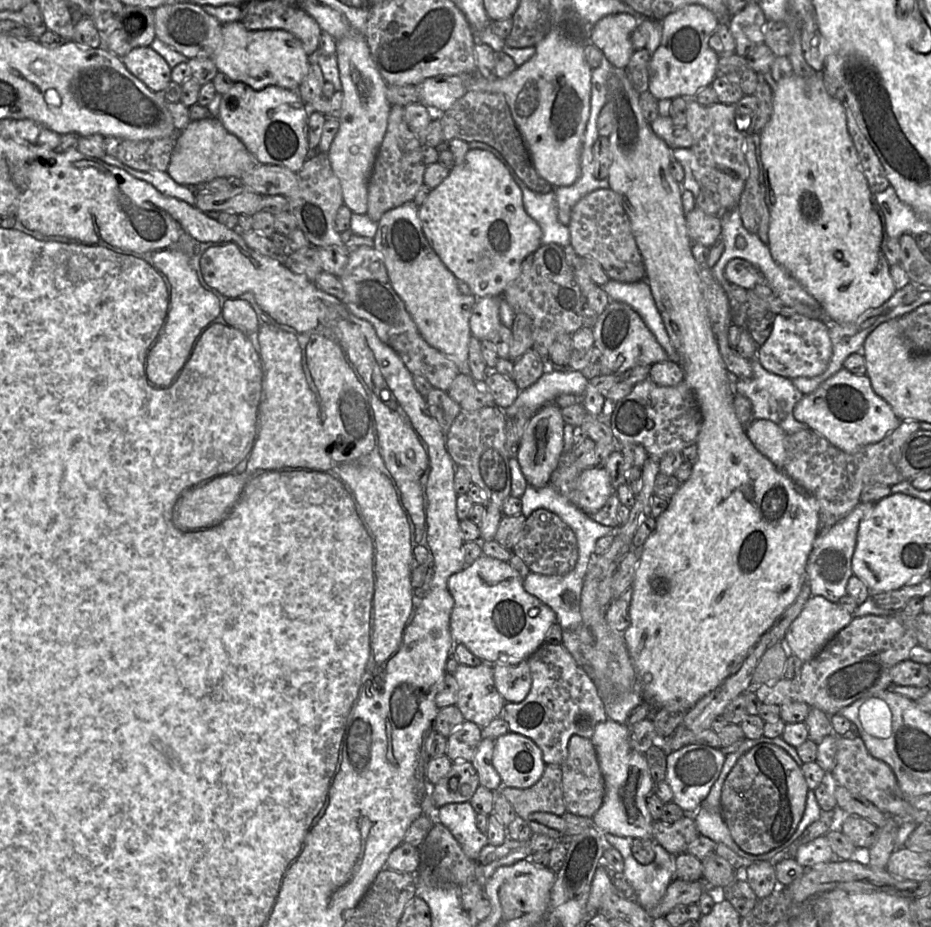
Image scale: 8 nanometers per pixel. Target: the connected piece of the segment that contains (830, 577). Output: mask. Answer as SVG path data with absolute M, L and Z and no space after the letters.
M860 502L844 518L835 523L825 534L818 534L806 566L807 581L812 596L823 596L837 603L846 594L848 579L852 573L852 556L856 545L857 531L861 520L876 502Z

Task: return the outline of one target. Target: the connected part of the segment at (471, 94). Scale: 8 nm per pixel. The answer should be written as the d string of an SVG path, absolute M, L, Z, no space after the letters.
M481 90L467 91L449 109L439 114L443 141L460 139L465 142L486 143L495 148L504 157L530 190L539 194L546 194L554 189L537 173L522 135L513 120L506 97L503 94Z

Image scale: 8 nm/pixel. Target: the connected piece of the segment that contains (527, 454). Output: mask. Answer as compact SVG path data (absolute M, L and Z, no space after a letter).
M555 403L544 405L528 420L519 442L517 460L529 485L542 488L549 483L550 476L564 452L564 425L561 408Z

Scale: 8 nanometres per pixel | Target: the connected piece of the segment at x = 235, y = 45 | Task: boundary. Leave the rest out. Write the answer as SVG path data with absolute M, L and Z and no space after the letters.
M233 21L222 24L221 34L221 45L211 58L218 71L225 73L233 82L243 82L254 90L271 85L297 90L308 73L309 55L305 52L301 40L286 30L249 30L240 21Z

